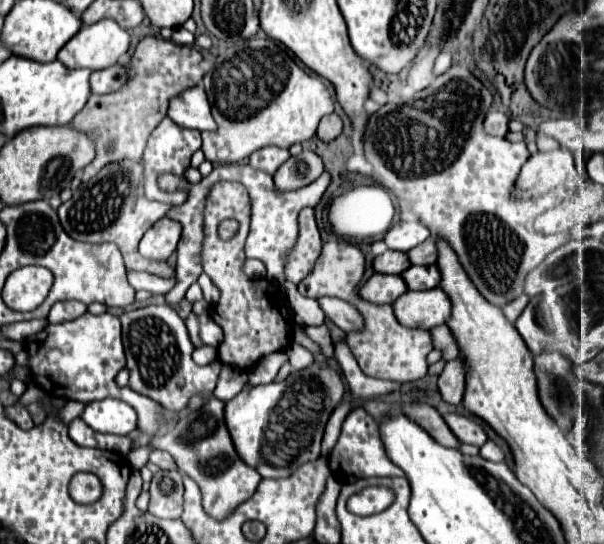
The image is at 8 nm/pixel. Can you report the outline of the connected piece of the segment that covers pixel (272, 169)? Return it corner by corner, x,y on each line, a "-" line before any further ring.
271,146
271,148
261,148
261,150
253,152
253,154
249,156
249,164
251,164
255,170
263,170
263,172
267,172
267,174
275,174
277,168
279,168
289,156
291,156
289,150

